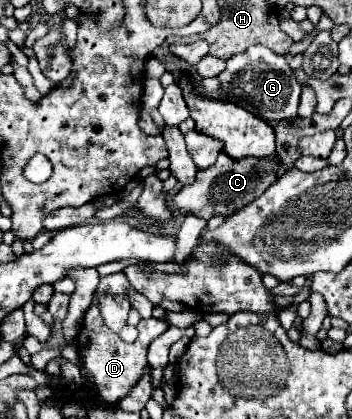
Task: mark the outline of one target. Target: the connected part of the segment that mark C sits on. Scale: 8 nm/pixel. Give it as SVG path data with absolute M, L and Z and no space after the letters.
M224 153L218 155L216 163L204 171L198 171L194 183L184 185L170 201L168 207L180 215L196 215L202 219L212 219L214 215L232 215L238 209L246 207L254 199L258 199L272 181L280 175L280 165L274 165L274 161L230 161Z

